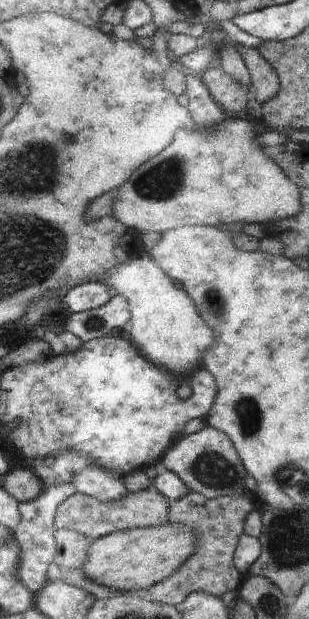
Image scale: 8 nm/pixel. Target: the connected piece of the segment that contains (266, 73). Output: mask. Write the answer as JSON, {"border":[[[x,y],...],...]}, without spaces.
{"border":[[[237,42],[235,46],[243,54],[245,64],[248,65],[251,72],[256,100],[260,104],[265,104],[265,102],[269,102],[273,98],[277,99],[282,92],[282,80],[271,62],[263,56],[259,49],[245,46],[241,42]]]}

